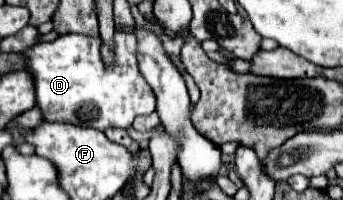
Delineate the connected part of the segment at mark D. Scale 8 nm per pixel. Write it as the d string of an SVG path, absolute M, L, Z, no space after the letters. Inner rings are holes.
M133 32L115 34L115 68L105 70L99 56L101 38L81 34L65 34L53 42L39 42L23 52L35 82L37 106L43 112L43 122L73 122L105 130L107 126L129 128L141 114L155 110L155 96L137 66L137 40Z

